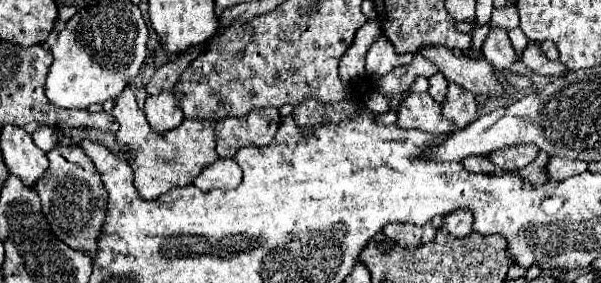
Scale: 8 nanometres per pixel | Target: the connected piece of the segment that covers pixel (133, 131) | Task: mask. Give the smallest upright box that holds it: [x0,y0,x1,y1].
[113,87,217,201]

